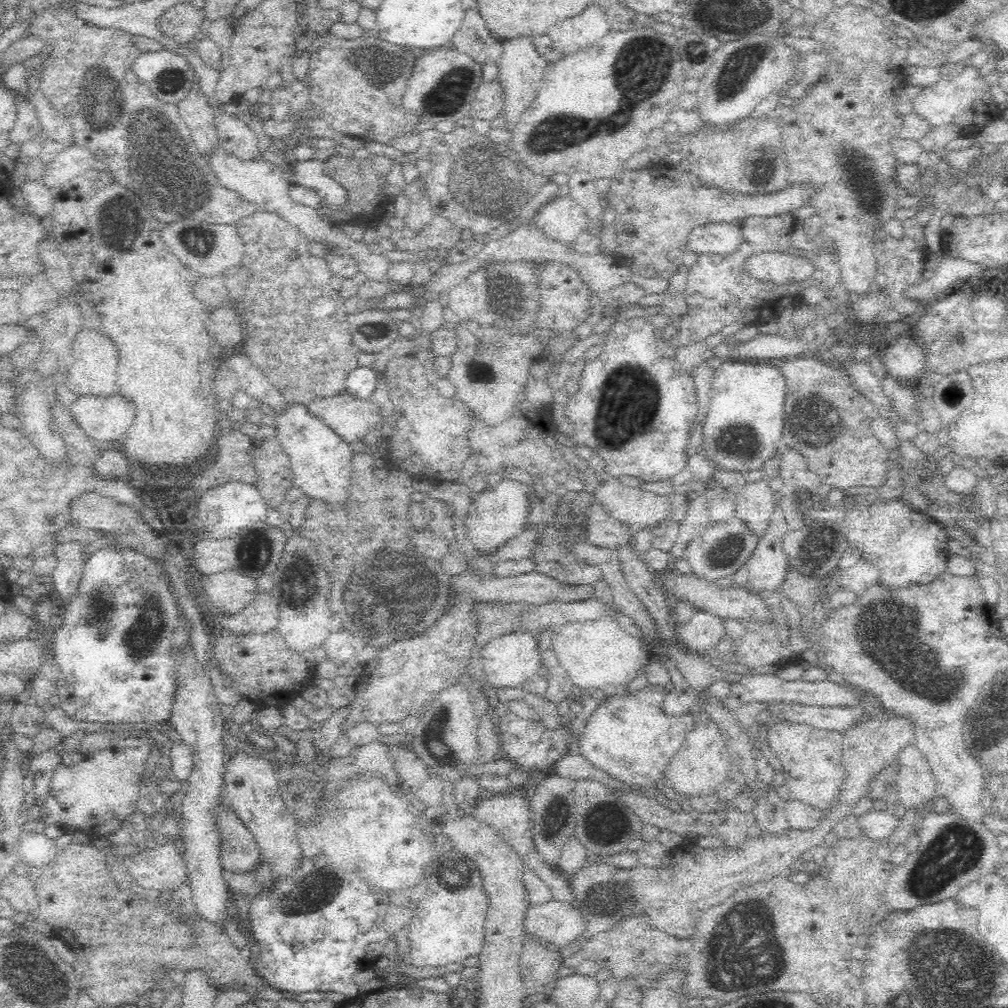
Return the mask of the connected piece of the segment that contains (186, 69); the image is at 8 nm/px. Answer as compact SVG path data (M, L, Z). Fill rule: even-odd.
M166 48L136 55L136 60L132 62L132 72L148 86L148 90L154 96L158 96L162 102L172 102L172 104L178 104L184 98L184 94L192 88L191 80L195 79L193 76L195 71L186 57ZM166 72L176 72L180 76L180 84L172 92L164 92L158 88L158 82Z

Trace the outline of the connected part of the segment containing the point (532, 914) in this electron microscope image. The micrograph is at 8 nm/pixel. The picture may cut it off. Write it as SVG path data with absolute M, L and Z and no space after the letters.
M561 899L530 904L525 914L525 930L553 948L560 948L576 942L586 932L586 916L579 907Z

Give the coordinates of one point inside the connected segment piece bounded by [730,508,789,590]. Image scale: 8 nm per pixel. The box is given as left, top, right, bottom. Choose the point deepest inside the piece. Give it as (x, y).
(766, 567)

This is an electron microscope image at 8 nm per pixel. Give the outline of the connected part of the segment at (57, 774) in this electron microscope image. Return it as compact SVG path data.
M137 733L129 738L112 740L104 751L86 756L74 766L58 766L52 774L46 798L41 802L42 822L84 828L88 832L96 828L94 816L98 814L106 816L106 820L116 818L123 822L139 808L139 797L145 792L142 775L154 745L145 734Z

